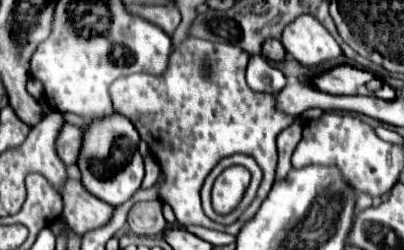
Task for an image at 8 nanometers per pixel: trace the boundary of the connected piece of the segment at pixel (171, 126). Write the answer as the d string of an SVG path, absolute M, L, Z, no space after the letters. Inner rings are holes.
M186 38L172 54L164 74L132 74L118 78L110 86L116 112L130 118L148 142L150 152L156 156L166 180L160 188L160 200L172 206L180 226L204 226L228 234L238 234L242 226L256 214L266 200L276 176L276 136L292 124L294 118L276 112L274 94L256 94L246 86L244 72L248 66L248 52L238 46L212 44L200 38ZM208 60L212 80L200 80L200 64ZM230 154L252 156L264 172L256 200L246 212L230 226L212 222L200 206L200 188L210 170Z

